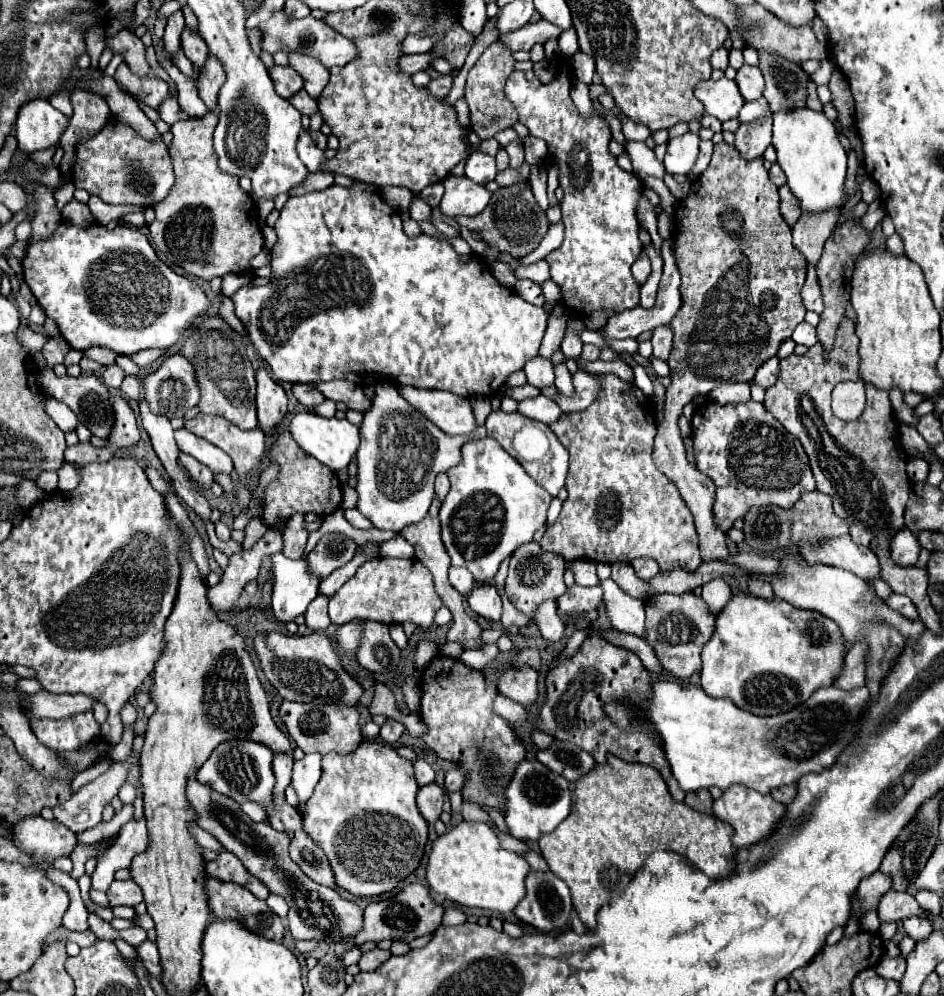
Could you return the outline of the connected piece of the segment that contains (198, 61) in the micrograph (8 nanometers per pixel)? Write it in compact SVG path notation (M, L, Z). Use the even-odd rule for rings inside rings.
M184 28L184 32L182 32L182 50L184 50L186 58L196 66L196 70L204 68L204 64L208 60L208 46L198 34L192 34L188 28Z

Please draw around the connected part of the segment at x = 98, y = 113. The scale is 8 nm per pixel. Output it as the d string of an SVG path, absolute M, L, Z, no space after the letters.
M76 90L72 94L72 104L74 104L74 114L72 114L70 126L68 126L66 134L62 134L62 142L60 142L60 146L66 150L66 154L58 168L64 174L70 172L70 166L74 162L74 148L80 142L80 138L86 138L86 134L90 134L90 132L98 132L100 126L106 124L106 120L110 118L108 104L104 102L104 98L100 94Z

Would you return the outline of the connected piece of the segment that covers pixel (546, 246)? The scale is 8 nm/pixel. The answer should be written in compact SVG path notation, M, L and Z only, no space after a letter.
M560 220L560 222L556 222L556 224L550 226L548 234L544 236L544 240L542 240L542 244L540 244L540 248L536 252L532 252L526 258L520 258L520 266L530 266L530 264L546 258L552 250L556 250L562 244L562 236L564 236L564 224Z

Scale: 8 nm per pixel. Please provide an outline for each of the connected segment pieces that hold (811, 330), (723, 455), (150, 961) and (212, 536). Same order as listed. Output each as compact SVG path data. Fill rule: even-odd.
M802 322L802 324L798 324L796 326L796 330L794 330L794 334L792 334L792 340L796 342L796 344L804 344L804 346L814 346L816 342L818 342L818 338L816 338L816 328L812 326L812 324L808 324L808 322Z
M706 400L704 404L696 406L696 412L692 416L692 442L694 442L694 458L698 470L716 484L714 524L722 532L728 532L734 520L744 518L752 506L776 504L782 508L790 508L796 504L800 494L816 488L812 470L808 466L808 456L802 444L760 402L748 400L748 402L720 406L718 402Z
M144 940L142 944L136 946L136 952L138 952L140 960L144 962L146 970L148 970L150 974L154 974L156 978L160 978L162 968L160 968L160 964L158 964L158 950L156 950L156 944L154 944L152 940Z
M210 522L205 524L205 527L209 536L210 544L216 548L216 550L224 552L226 556L232 556L232 554L236 554L236 552L240 552L240 550L242 550L242 546L240 546L240 544L236 544L234 540L228 540L228 542L222 542L222 540L218 540L218 538L216 538L214 523Z

